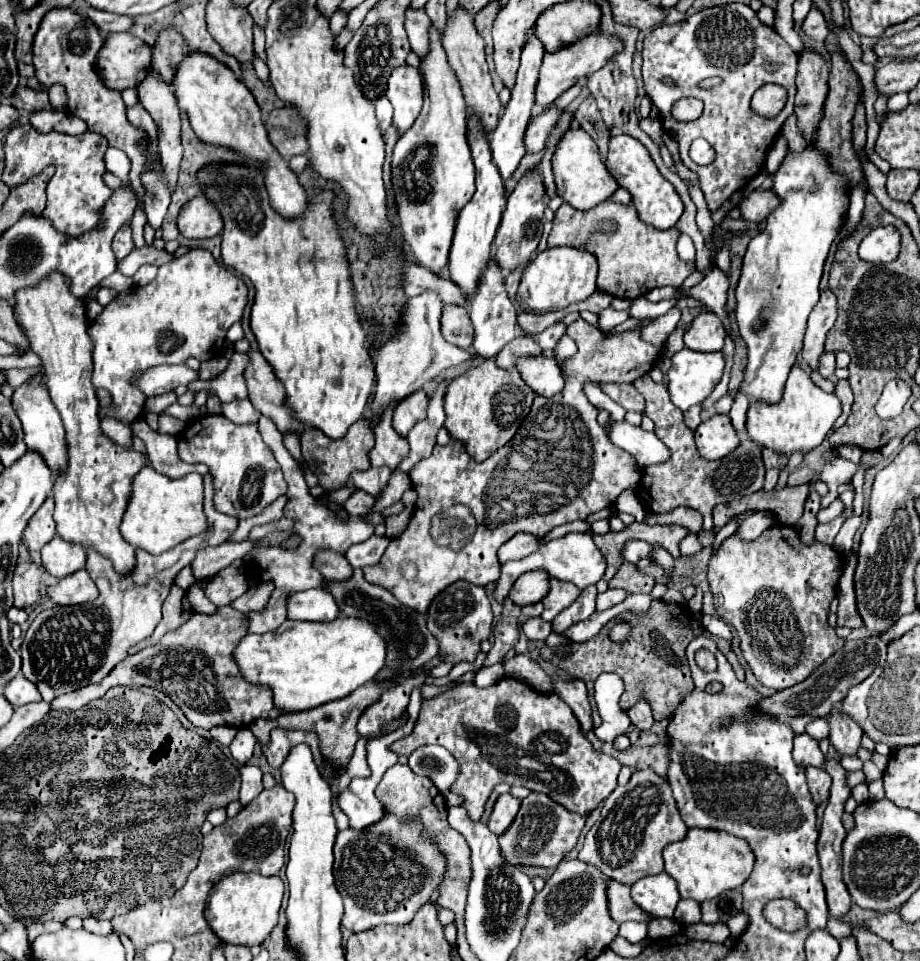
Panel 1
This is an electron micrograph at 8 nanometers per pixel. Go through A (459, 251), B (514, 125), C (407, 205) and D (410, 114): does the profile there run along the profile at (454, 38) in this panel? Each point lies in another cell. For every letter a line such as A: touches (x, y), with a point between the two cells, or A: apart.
A: touches (480, 124)
B: touches (498, 123)
C: touches (454, 75)
D: apart

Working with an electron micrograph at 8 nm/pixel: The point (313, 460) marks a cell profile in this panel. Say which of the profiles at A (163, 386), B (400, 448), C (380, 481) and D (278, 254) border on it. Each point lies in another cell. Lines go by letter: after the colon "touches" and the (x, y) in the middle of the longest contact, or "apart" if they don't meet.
A: apart
B: touches (371, 448)
C: touches (358, 470)
D: touches (329, 436)

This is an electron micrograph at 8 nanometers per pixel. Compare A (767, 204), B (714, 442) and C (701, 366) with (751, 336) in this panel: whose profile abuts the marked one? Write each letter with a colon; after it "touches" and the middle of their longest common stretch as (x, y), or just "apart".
A: touches (778, 205)
B: apart
C: apart

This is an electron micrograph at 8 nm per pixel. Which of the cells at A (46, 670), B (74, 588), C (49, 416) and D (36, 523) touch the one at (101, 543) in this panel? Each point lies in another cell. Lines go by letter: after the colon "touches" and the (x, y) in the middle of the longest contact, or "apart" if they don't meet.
A: touches (111, 562)
B: apart
C: touches (63, 429)
D: touches (52, 513)

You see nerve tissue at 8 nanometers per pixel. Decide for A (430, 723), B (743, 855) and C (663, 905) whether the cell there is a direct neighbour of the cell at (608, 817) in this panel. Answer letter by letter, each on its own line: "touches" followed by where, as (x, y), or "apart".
A: touches (609, 794)
B: touches (667, 844)
C: touches (645, 876)

